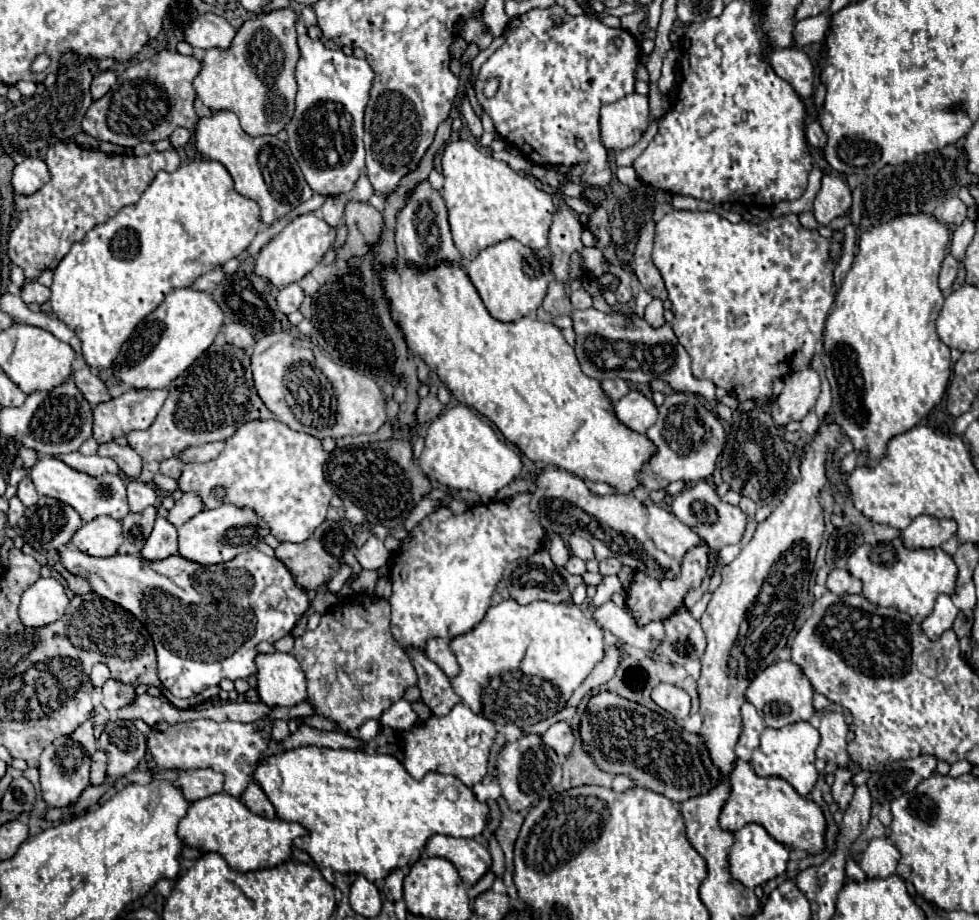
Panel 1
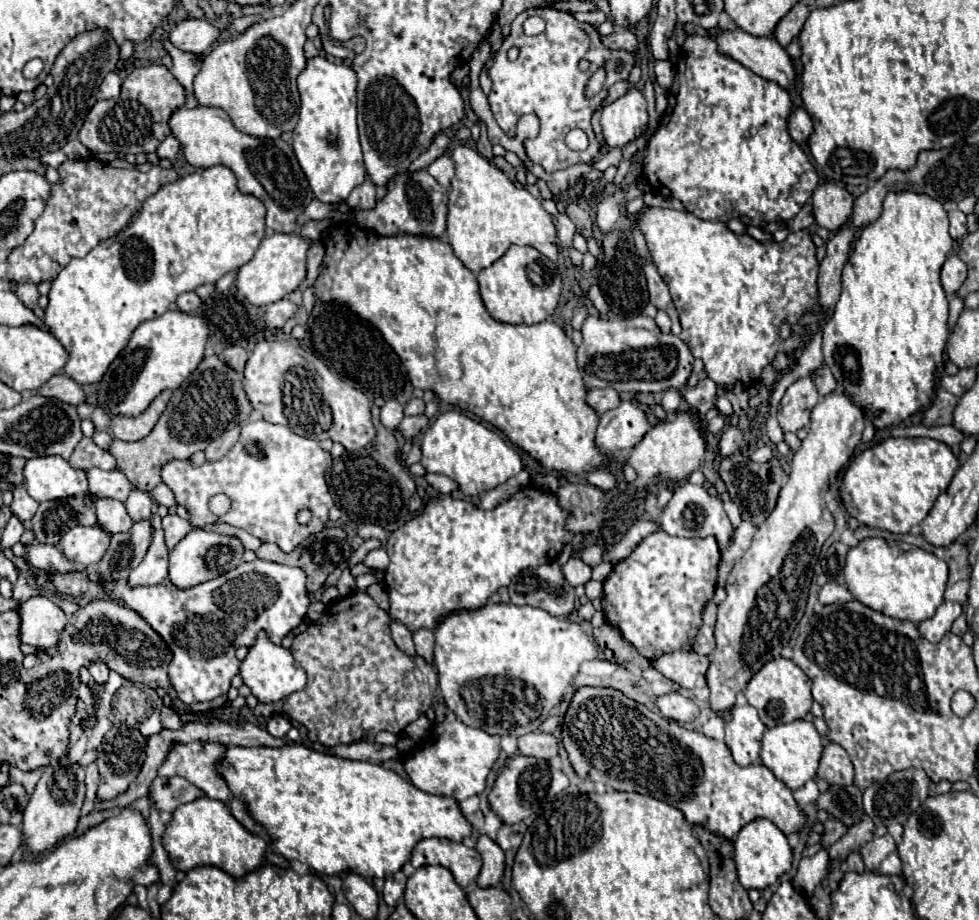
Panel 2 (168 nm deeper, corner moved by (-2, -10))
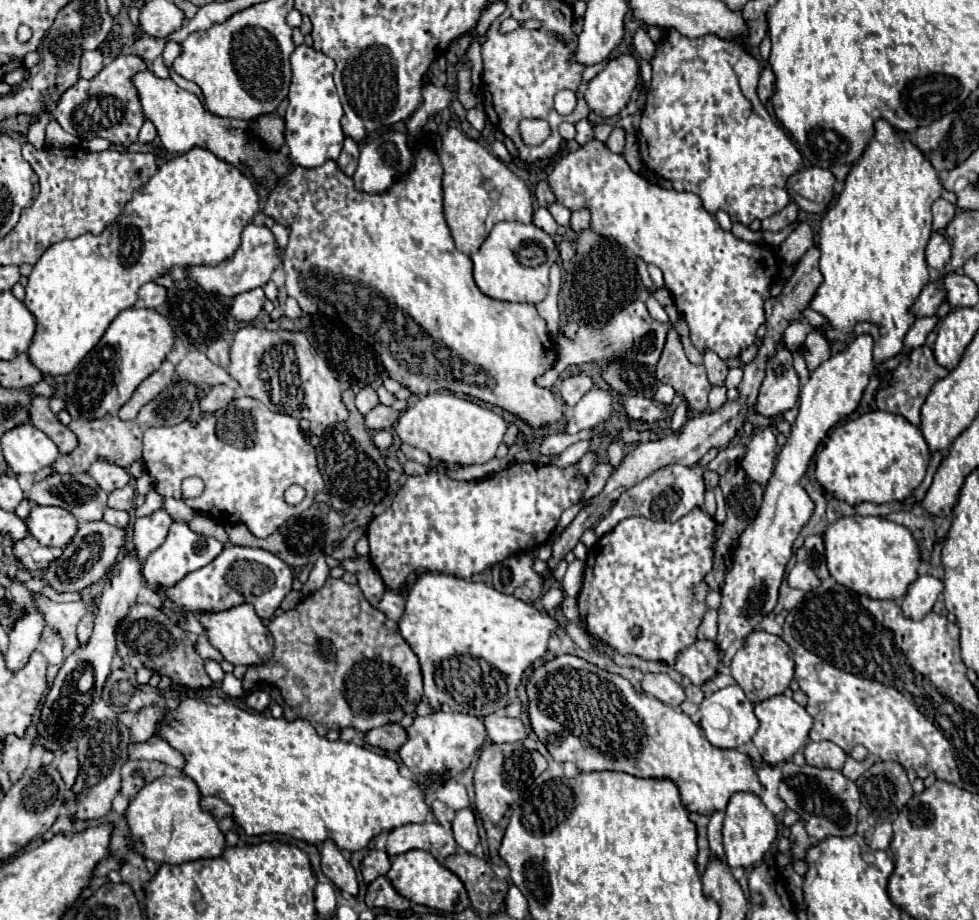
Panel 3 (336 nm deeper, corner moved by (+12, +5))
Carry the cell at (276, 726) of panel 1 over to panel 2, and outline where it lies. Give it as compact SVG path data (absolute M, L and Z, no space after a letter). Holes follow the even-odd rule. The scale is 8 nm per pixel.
M273 716L269 722L267 722L267 732L275 738L283 738L291 728L291 722L285 718L285 716Z

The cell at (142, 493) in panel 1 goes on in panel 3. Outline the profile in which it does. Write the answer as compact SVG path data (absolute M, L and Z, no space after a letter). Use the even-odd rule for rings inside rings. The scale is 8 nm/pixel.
M125 485L113 493L109 493L109 507L111 509L125 509L125 511L133 511L135 509L135 487L133 485Z

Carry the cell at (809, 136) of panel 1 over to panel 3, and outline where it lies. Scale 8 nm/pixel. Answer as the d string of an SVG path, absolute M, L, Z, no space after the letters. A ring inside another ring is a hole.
M765 67L761 71L761 77L759 77L759 87L757 87L757 95L763 103L767 103L767 99L773 95L773 71L769 67Z

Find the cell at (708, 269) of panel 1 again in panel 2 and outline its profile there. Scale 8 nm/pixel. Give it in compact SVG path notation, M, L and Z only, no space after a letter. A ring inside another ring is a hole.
M647 208L641 212L639 216L639 228L643 230L645 234L645 240L647 240L647 246L649 246L649 252L653 256L653 262L663 278L663 282L669 286L669 292L671 292L671 298L673 298L673 304L675 308L679 310L679 322L681 322L681 334L679 338L691 348L691 354L695 358L701 358L703 364L705 364L705 372L707 376L717 384L717 386L735 386L735 384L743 384L745 388L753 386L759 382L759 376L763 372L765 366L769 366L775 356L779 352L785 352L785 354L791 354L791 352L797 352L797 350L805 350L807 344L811 342L811 336L813 332L801 324L801 318L807 314L807 312L821 312L819 310L819 290L817 290L817 270L819 270L819 262L817 262L817 256L815 256L815 244L811 242L811 236L807 230L799 230L799 232L791 232L783 242L775 242L775 240L769 240L769 242L759 242L755 238L751 238L749 234L735 234L731 232L723 222L709 222L709 220L701 220L697 218L695 214L691 212L683 212L683 210L665 210L665 208ZM783 322L789 322L791 326L791 334L789 338L781 338L781 324Z

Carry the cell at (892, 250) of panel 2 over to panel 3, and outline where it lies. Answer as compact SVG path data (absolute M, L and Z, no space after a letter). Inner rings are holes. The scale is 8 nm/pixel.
M877 119L875 135L869 141L867 149L861 153L859 161L851 165L851 171L845 179L845 189L821 219L819 267L823 273L823 283L817 287L809 307L829 319L829 327L823 331L825 339L847 343L853 337L851 329L855 323L873 321L881 327L881 339L875 343L875 363L887 361L903 349L903 337L915 321L909 307L929 281L925 245L933 233L931 203L941 197L941 191L943 185L939 181L939 175L925 153L889 121Z

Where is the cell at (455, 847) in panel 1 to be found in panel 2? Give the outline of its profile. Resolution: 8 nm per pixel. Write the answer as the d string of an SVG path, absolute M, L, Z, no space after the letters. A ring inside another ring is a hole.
M427 838L421 840L415 846L411 864L415 868L427 866L427 864L439 864L447 870L451 870L455 882L461 888L467 888L473 884L481 872L481 856L475 848L467 848L465 844L443 840L443 838Z

